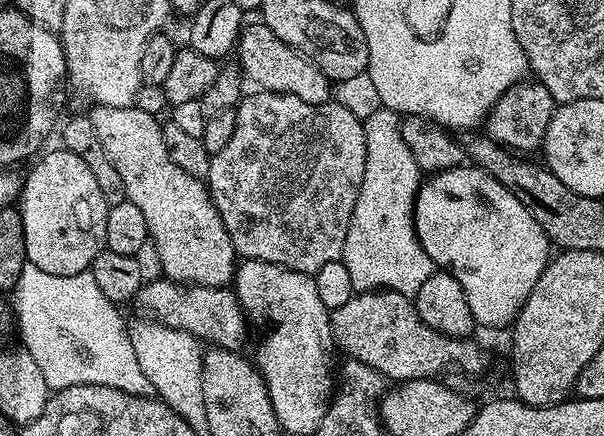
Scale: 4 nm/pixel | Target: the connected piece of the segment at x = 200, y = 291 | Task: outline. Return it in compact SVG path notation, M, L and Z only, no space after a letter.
M166 277L144 282L143 288L135 294L134 302L144 316L164 323L173 329L181 329L199 340L200 344L224 347L227 351L239 351L247 339L249 324L239 299L230 286L197 287L186 283L175 283Z

